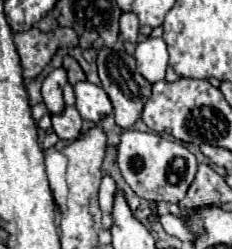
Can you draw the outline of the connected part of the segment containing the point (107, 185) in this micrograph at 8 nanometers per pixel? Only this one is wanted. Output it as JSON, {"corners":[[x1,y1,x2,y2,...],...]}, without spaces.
{"corners":[[104,176,102,178,102,184,100,184,100,192,98,192,98,198,100,198,100,208,104,212,104,226,110,228,110,206,112,206,112,200,114,200,114,190,116,190,116,182,112,176]]}

